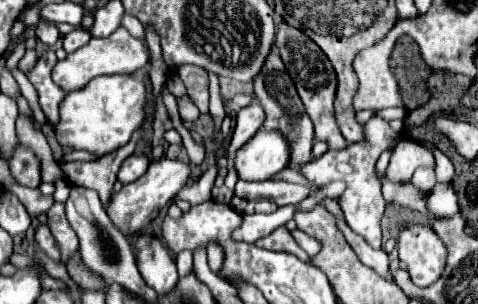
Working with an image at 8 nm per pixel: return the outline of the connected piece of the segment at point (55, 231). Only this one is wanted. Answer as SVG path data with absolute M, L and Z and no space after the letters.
M54 203L48 211L46 211L46 225L50 229L50 233L54 235L58 247L60 247L60 257L62 257L62 263L68 265L68 261L76 255L78 251L78 237L76 233L72 231L72 227L68 225L66 221L66 215L64 215L64 203Z

